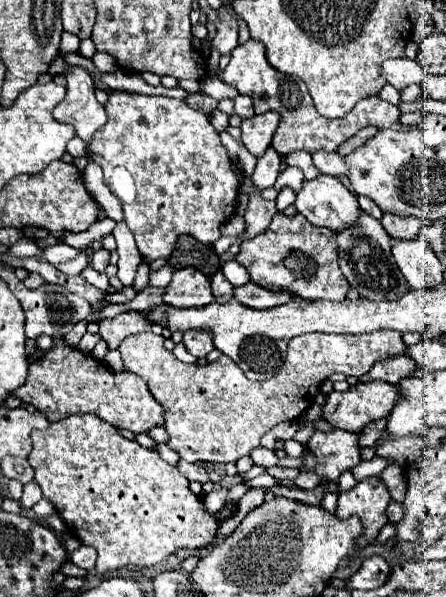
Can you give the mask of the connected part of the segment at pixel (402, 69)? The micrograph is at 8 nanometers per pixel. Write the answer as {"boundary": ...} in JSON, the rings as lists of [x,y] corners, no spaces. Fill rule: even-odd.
{"boundary":[[[395,57],[383,61],[383,77],[393,87],[403,89],[411,83],[423,83],[423,77],[427,77],[427,73],[423,73],[423,67],[419,65],[417,59]]]}

